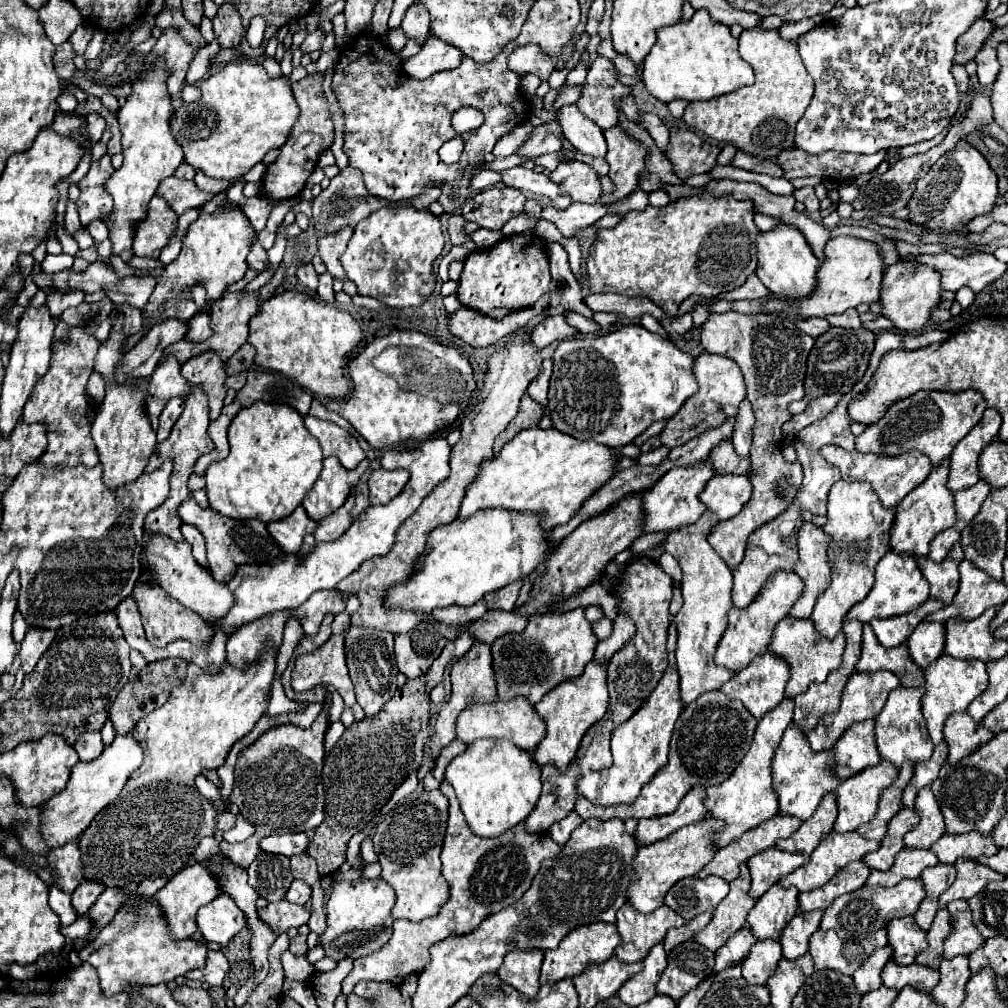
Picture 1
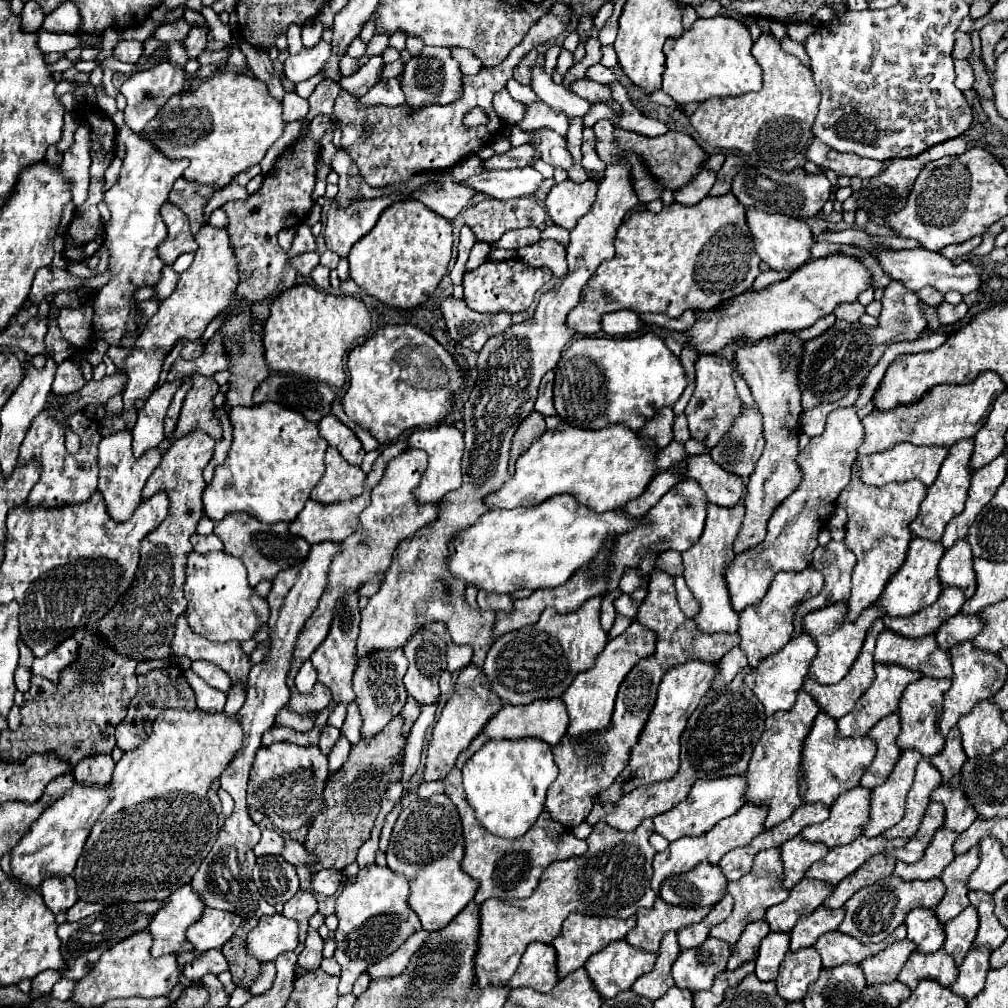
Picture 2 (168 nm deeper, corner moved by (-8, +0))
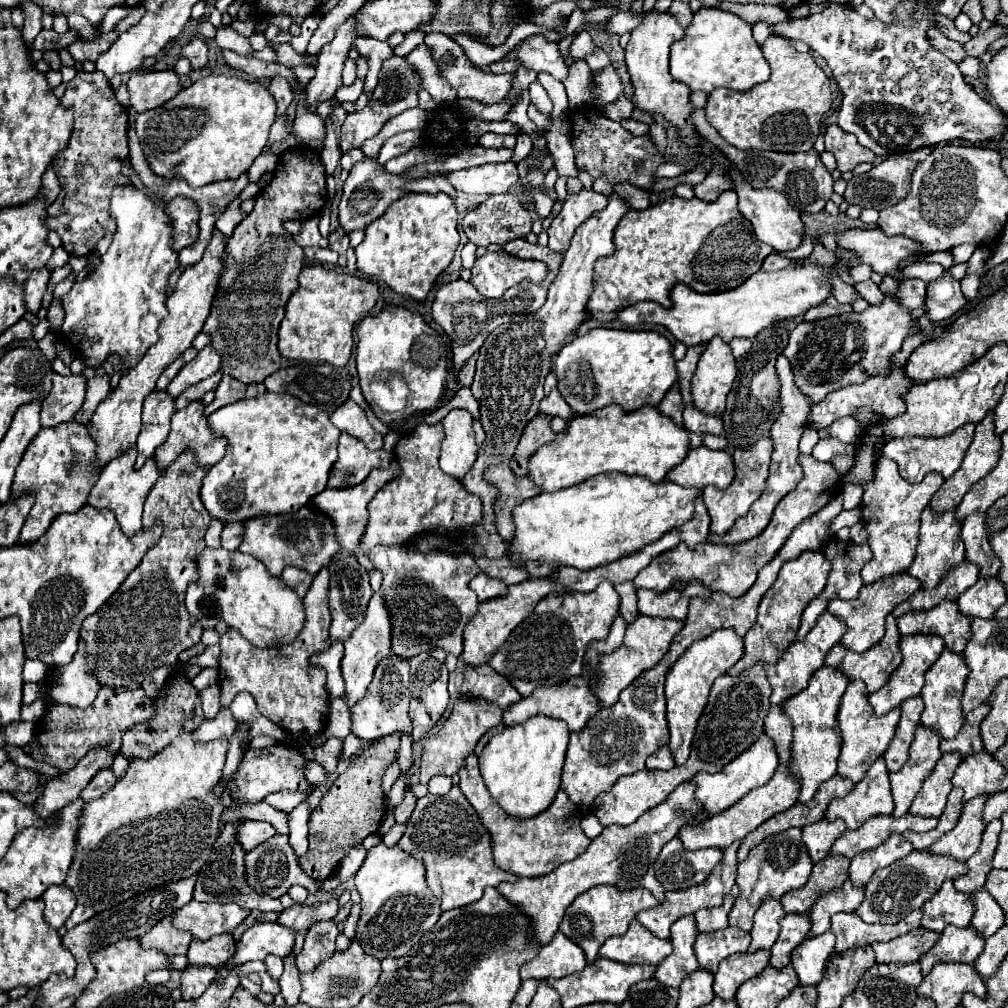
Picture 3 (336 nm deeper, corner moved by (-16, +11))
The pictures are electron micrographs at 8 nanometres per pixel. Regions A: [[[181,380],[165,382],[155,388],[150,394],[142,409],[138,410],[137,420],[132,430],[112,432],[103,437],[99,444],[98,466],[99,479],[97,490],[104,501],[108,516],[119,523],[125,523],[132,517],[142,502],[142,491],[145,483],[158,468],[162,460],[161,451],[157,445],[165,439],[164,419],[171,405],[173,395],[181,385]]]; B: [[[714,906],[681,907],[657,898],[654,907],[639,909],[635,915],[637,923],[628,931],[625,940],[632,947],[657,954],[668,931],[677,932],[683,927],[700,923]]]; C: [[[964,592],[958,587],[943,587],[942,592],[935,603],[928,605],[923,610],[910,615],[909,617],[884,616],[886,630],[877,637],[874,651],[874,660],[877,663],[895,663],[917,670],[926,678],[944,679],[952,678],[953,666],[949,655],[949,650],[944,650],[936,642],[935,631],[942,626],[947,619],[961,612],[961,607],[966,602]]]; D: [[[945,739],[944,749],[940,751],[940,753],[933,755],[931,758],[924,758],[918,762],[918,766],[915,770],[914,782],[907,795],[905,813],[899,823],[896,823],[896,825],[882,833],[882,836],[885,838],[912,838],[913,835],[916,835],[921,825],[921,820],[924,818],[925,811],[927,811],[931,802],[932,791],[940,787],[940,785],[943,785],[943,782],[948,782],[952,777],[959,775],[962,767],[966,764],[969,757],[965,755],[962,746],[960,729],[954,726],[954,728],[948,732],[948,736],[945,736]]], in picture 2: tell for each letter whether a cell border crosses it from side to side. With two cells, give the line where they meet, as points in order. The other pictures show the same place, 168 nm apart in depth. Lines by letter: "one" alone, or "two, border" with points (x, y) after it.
A: two, border (131, 430), (131, 450), (135, 457), (139, 457), (149, 448), (156, 448)
B: one
C: two, border (886, 630), (893, 630), (905, 637), (918, 637), (923, 634), (934, 633)
D: two, border (929, 758), (929, 762), (941, 774), (943, 781)

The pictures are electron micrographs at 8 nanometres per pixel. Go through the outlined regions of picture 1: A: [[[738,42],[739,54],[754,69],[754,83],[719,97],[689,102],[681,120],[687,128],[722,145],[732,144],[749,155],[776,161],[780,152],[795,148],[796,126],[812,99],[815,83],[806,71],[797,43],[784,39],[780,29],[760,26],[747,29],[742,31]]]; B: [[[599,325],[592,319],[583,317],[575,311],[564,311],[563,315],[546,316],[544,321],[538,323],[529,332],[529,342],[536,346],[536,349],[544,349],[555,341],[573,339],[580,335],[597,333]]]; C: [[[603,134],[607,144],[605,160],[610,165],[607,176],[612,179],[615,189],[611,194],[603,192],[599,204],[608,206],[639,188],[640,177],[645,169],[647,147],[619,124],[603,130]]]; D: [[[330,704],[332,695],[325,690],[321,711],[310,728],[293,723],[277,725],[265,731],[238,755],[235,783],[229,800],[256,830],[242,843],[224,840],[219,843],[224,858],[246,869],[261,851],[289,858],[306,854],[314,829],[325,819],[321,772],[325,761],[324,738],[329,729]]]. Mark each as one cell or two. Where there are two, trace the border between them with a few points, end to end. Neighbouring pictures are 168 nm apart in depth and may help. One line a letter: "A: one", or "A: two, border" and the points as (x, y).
A: one
B: two, border (563, 315), (564, 319), (580, 334)
C: one
D: two, border (310, 835), (305, 832), (295, 831), (270, 834), (259, 842), (261, 850)

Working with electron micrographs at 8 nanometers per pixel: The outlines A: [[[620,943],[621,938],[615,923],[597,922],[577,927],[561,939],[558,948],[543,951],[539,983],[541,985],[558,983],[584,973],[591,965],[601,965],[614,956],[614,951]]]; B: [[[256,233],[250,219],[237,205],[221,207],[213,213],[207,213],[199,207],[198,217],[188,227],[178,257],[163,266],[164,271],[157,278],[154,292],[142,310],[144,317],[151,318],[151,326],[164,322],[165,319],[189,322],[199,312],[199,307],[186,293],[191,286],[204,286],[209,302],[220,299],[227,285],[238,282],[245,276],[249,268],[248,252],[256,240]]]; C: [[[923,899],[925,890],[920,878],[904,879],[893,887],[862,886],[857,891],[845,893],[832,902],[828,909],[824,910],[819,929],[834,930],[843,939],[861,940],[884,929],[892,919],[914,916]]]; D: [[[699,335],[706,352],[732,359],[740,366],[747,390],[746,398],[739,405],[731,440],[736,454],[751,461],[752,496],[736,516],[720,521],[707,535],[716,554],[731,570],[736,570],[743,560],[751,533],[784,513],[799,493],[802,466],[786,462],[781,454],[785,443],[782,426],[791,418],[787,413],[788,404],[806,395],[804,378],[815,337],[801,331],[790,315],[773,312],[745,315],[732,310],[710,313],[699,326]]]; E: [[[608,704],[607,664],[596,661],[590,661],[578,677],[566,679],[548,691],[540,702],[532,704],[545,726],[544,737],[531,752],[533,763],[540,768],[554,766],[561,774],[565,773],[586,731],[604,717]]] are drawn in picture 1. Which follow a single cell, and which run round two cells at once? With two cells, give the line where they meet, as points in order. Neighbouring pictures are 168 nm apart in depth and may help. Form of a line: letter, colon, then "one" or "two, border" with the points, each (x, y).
A: one
B: one
C: one
D: two, border (746, 398), (754, 415), (752, 439), (748, 451), (749, 457)
E: one

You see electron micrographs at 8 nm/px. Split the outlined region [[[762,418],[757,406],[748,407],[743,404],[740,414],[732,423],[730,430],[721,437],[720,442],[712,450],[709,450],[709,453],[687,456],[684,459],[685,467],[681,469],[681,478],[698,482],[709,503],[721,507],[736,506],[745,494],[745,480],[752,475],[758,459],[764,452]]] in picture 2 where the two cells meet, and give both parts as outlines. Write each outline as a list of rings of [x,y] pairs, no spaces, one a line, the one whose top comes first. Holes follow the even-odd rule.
[[[743,404],[730,430],[709,450],[714,462],[725,471],[748,479],[764,452],[762,418],[757,406]]]
[[[709,453],[687,456],[684,460],[685,467],[681,469],[681,478],[698,482],[709,503],[734,507],[741,501],[745,494],[745,479],[725,471],[714,462]]]

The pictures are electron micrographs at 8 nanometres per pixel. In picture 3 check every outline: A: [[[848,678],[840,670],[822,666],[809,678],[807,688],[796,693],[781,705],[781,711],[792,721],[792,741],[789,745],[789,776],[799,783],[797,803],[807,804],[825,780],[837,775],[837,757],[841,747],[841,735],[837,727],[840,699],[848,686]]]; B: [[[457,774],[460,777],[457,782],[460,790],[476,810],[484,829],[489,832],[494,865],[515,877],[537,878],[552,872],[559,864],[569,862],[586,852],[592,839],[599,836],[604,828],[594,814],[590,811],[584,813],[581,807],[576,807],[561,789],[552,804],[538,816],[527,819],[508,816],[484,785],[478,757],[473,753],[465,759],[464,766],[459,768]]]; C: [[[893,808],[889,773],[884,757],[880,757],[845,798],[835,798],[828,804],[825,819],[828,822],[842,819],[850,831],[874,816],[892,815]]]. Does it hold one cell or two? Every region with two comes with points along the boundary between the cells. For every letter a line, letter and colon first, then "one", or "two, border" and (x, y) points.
A: one
B: two, border (584, 813), (580, 821), (580, 827), (591, 839)
C: one

